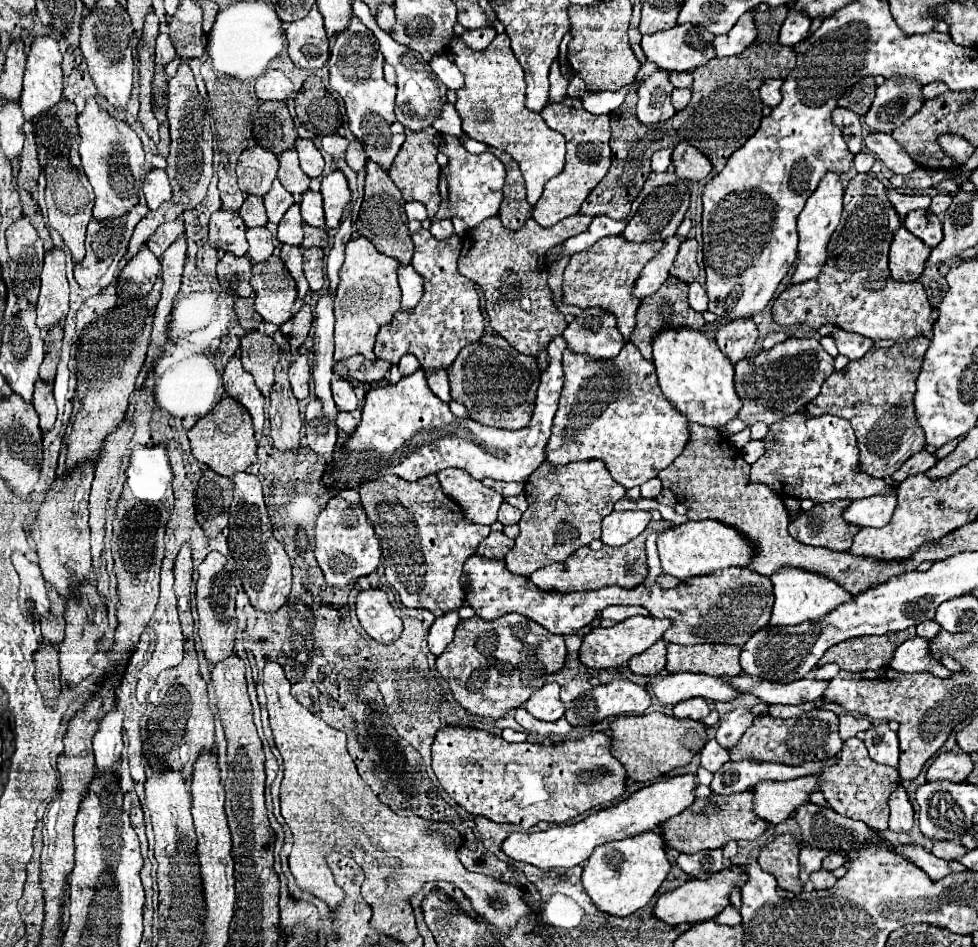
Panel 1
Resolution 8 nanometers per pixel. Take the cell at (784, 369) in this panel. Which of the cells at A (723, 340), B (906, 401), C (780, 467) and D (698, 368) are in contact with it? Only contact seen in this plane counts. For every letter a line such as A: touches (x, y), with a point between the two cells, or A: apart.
A: touches (743, 358)
B: touches (820, 389)
C: touches (787, 413)
D: touches (736, 391)

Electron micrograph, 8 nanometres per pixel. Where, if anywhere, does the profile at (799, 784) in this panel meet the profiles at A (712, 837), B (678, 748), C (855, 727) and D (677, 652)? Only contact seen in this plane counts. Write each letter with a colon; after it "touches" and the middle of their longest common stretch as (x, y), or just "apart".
A: touches (754, 809)
B: apart
C: apart
D: apart

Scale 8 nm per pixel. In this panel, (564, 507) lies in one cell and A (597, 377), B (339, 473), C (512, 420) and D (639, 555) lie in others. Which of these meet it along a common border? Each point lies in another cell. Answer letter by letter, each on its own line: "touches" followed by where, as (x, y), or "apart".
A: touches (587, 460)
B: touches (534, 471)
C: apart
D: touches (558, 561)

